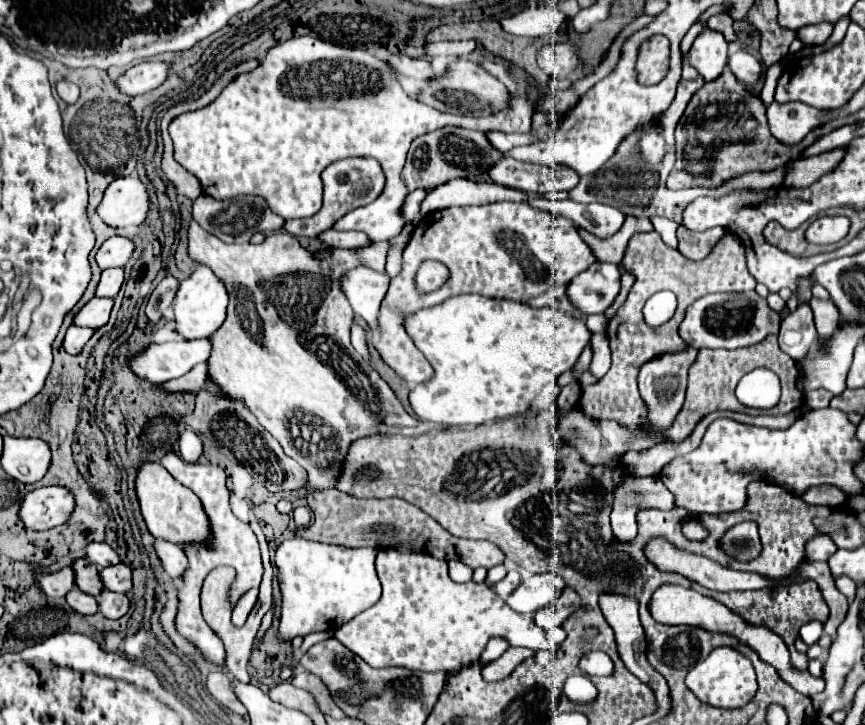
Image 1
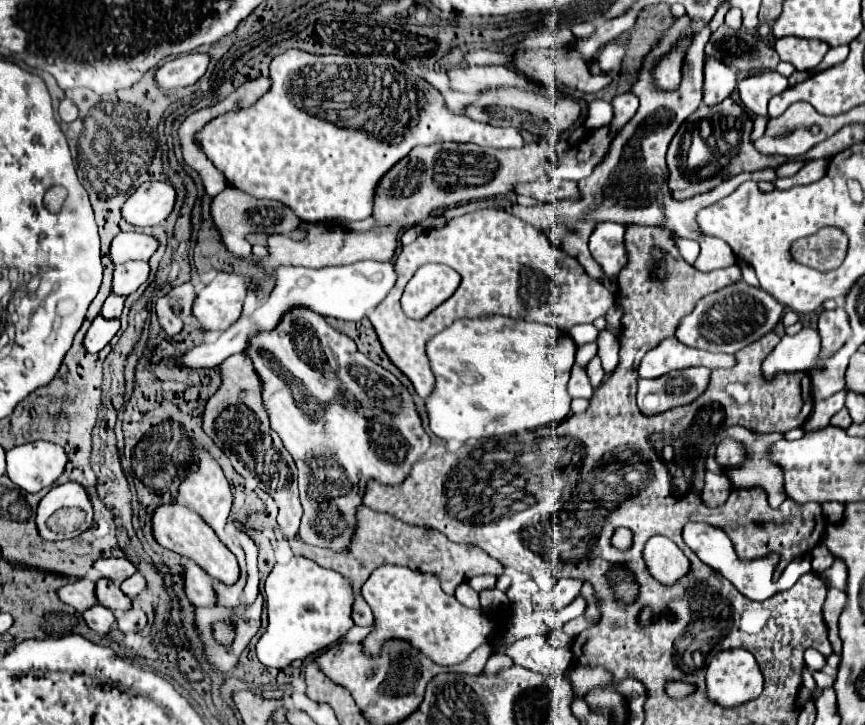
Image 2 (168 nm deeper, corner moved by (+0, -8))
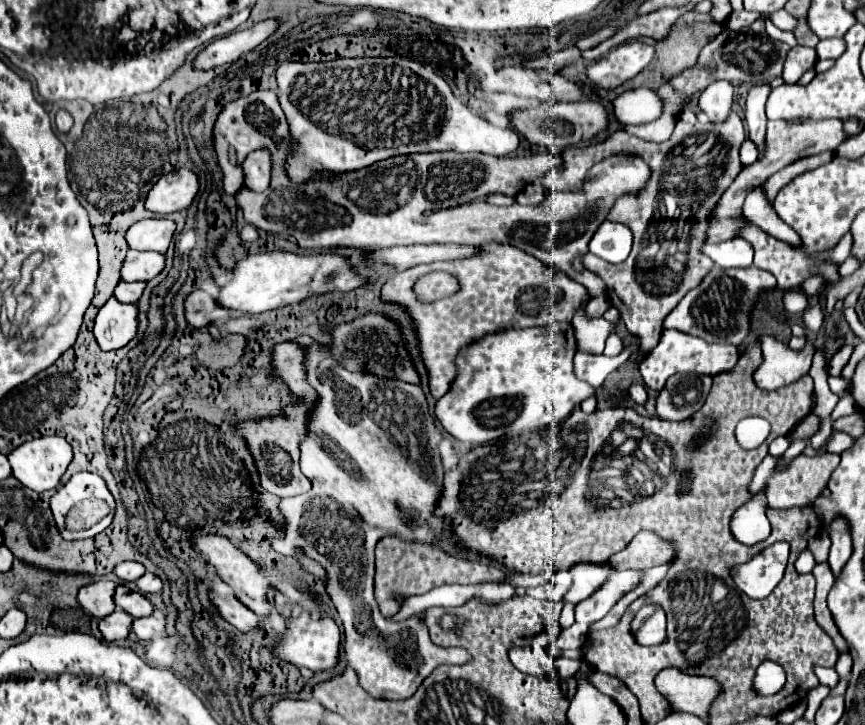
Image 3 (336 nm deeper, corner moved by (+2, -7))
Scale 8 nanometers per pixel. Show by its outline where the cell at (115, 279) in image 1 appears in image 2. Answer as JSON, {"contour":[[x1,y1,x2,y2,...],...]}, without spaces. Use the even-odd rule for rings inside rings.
{"contour":[[126,261,116,265,114,279,112,279,112,291,118,295,130,295,134,293,150,275,148,261]]}

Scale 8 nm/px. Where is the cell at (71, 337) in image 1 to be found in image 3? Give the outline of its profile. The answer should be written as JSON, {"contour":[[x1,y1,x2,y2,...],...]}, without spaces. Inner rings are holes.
{"contour":[[110,298,98,312,94,324,94,338,102,350,116,350,126,346,136,334,136,304,120,304]]}

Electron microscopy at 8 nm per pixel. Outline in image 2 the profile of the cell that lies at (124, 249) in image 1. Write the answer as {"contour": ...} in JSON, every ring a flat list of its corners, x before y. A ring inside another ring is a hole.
{"contour":[[120,233,110,247,110,257,114,263,126,263,130,259,150,259,158,249,158,239,146,233]]}

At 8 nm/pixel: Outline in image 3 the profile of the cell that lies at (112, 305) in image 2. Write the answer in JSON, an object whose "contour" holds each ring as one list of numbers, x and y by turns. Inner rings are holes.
{"contour":[[120,282,114,290,114,298,118,302,138,302,142,290,144,290,146,282]]}

